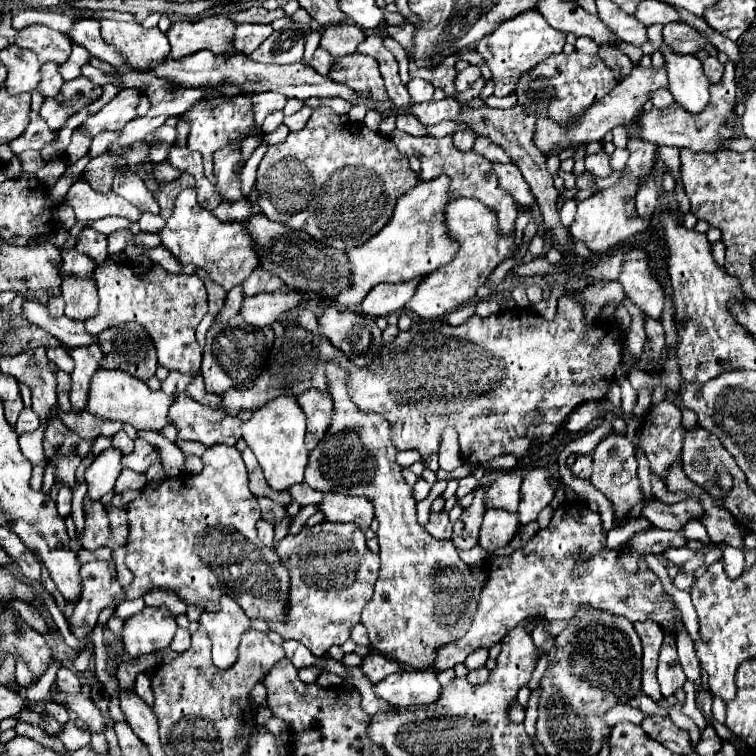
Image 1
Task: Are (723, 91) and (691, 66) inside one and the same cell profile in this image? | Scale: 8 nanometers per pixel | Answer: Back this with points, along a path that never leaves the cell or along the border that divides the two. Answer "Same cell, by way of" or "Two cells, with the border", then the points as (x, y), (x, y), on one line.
Two cells, with the border (674, 102), (688, 112), (703, 112), (703, 109), (706, 109), (706, 106), (709, 104), (709, 87), (712, 84)

